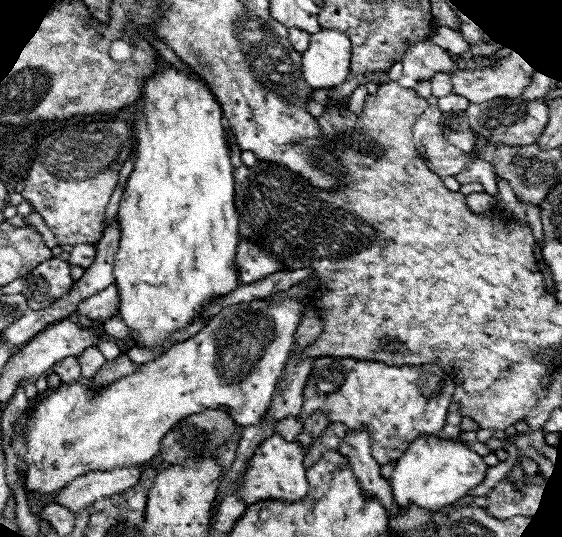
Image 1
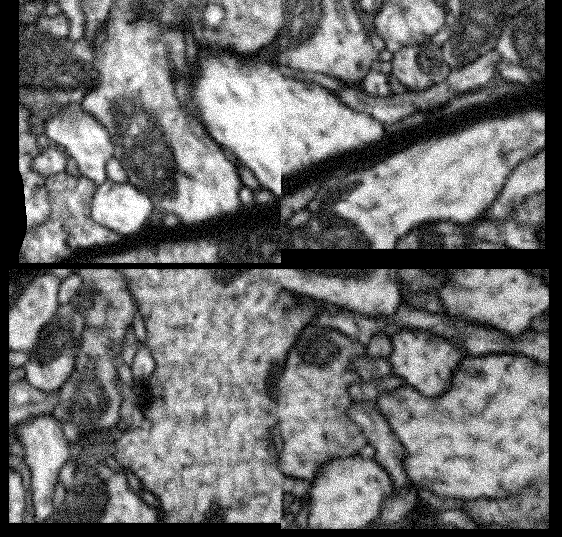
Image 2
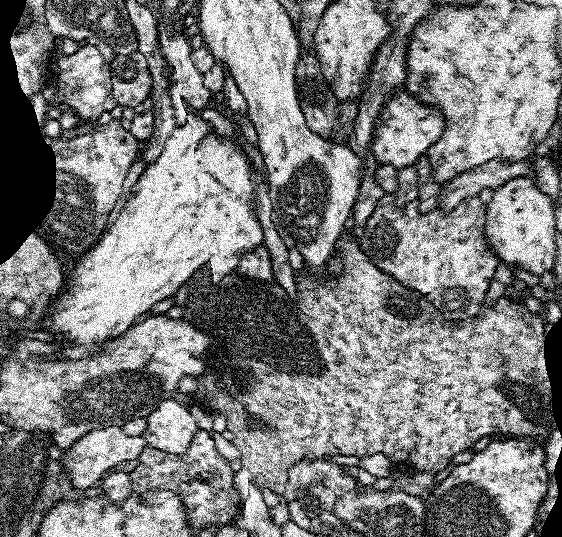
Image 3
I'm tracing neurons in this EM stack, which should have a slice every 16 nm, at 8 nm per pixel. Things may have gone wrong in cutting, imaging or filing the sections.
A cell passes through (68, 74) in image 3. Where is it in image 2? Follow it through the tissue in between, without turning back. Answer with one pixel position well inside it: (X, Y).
(409, 16)

